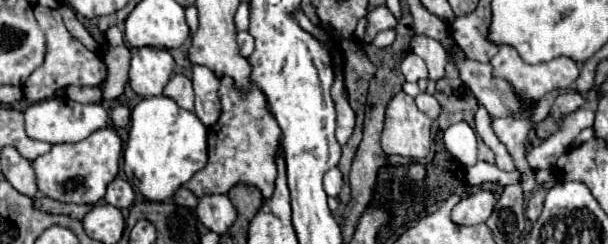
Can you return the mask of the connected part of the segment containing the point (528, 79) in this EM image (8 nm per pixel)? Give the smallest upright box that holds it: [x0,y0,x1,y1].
[490,45,580,103]

